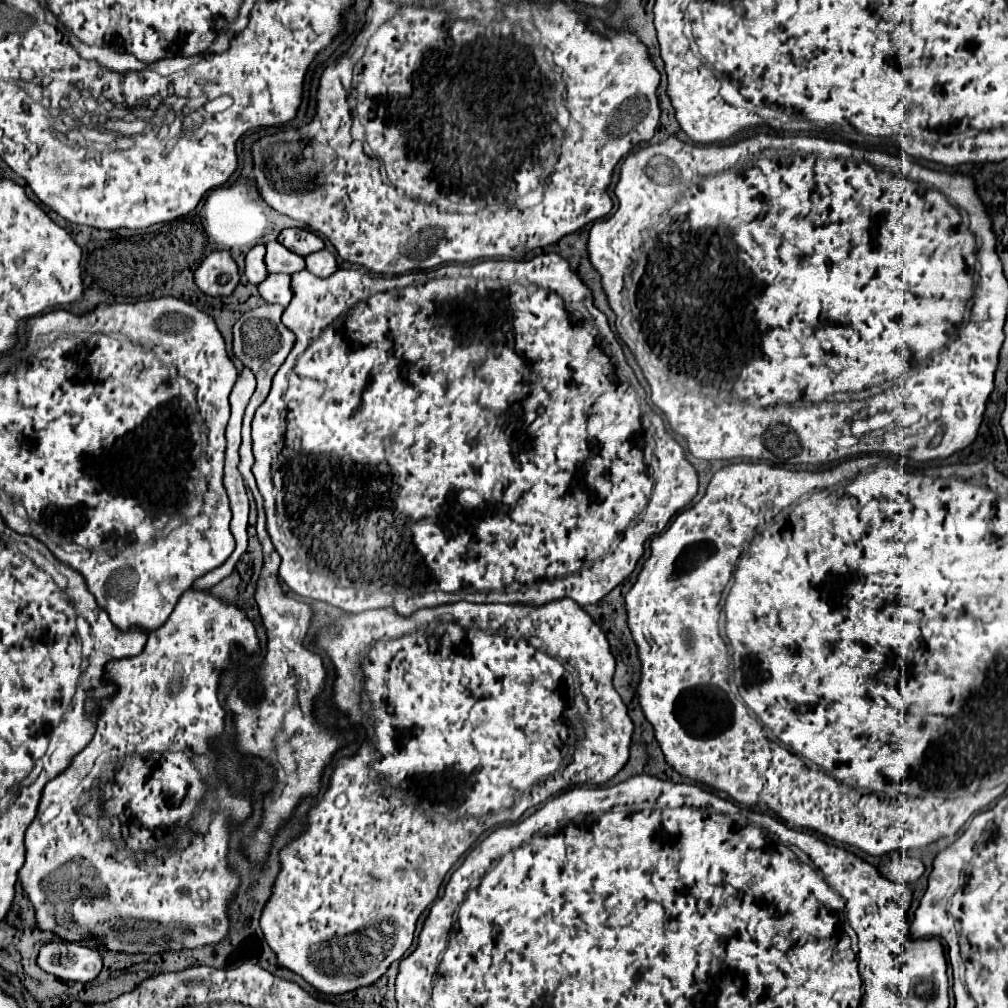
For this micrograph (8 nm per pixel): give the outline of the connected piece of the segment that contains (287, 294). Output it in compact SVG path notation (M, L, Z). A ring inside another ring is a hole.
M270 274L262 284L258 284L260 296L270 304L290 304L292 292L290 292L290 276L288 274Z

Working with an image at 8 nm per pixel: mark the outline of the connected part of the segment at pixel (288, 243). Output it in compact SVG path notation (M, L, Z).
M286 228L278 236L278 242L284 244L288 250L298 252L300 256L308 256L308 254L314 254L314 252L324 250L322 238L318 238L310 230L302 230L302 228Z

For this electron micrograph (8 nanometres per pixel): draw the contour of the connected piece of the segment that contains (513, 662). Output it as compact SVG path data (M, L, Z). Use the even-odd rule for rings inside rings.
M570 598L554 600L554 602L548 602L538 608L520 606L520 604L508 606L508 604L458 602L458 604L444 604L444 606L436 606L436 608L422 608L418 612L414 612L410 618L402 618L402 616L394 614L392 610L374 610L364 616L360 614L360 616L340 618L336 622L336 626L324 630L318 636L318 646L326 648L330 658L334 660L334 666L338 672L336 688L334 688L334 702L348 718L360 716L360 704L362 704L362 692L364 692L364 680L366 680L366 694L372 702L372 710L368 712L368 716L372 716L376 722L376 742L374 742L376 758L372 760L372 747L364 740L355 755L338 760L332 780L330 780L330 790L308 814L306 832L300 838L292 840L280 852L282 870L274 882L272 896L270 896L268 904L264 906L260 926L264 930L264 936L270 944L270 948L278 956L280 966L300 974L318 992L344 994L344 992L352 992L360 986L374 984L388 970L388 966L392 962L400 960L410 950L412 940L414 940L416 922L422 916L422 912L436 900L438 888L440 888L444 876L458 862L458 858L486 830L490 830L492 826L502 824L502 822L516 822L528 808L542 804L544 800L552 798L552 794L554 796L560 794L564 788L578 786L578 784L598 786L598 784L604 784L606 780L610 780L628 760L628 748L630 748L630 736L632 736L634 724L628 718L628 710L626 710L620 694L612 686L616 660L610 654L606 636L602 634L600 626L594 624L594 620ZM418 624L440 624L440 626L436 628L436 632L430 632L428 628L414 632L414 628L418 628ZM470 624L482 624L482 628L490 628L490 632L510 632L510 634L488 634L488 632L480 630L478 626L470 628ZM576 678L580 680L580 686L578 686L580 694L588 704L588 712L582 716L582 722L580 722L580 726L582 726L580 736L574 734L574 726L566 724L566 720L574 722L574 708L568 700L568 692L576 688ZM522 796L524 796L522 806L514 806L514 802ZM430 800L434 800L434 804L442 804L442 808L418 808L418 806L430 806Z

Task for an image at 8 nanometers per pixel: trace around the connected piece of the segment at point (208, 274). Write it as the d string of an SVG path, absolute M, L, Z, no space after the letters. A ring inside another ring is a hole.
M212 252L196 270L194 280L208 296L230 296L240 284L240 272L230 252Z

